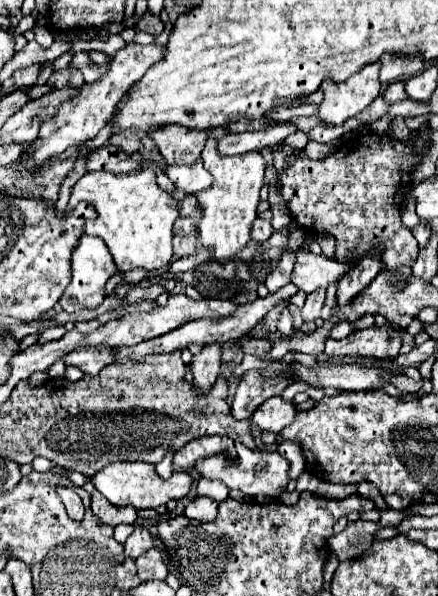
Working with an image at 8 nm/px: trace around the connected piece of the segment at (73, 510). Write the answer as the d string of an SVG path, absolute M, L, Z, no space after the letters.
M59 487L56 489L56 493L60 496L67 514L73 518L73 520L81 520L85 515L85 508L81 498L71 488Z

